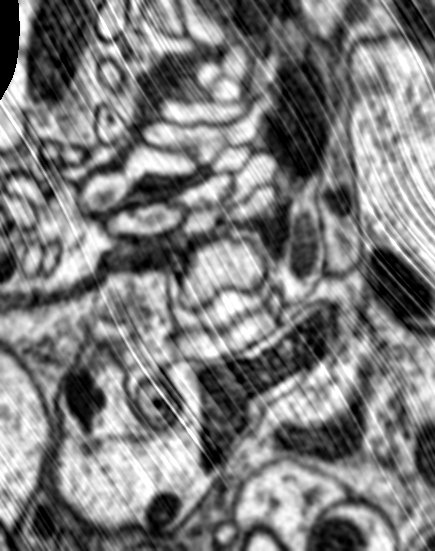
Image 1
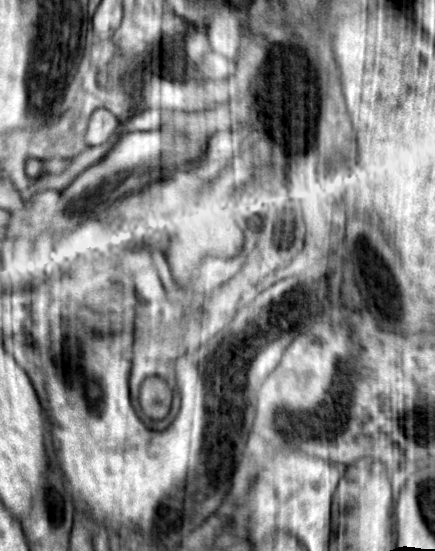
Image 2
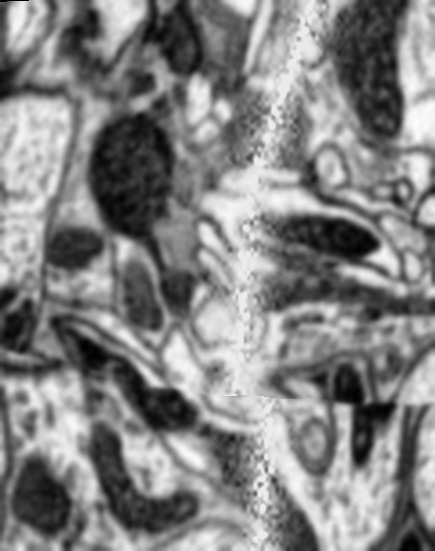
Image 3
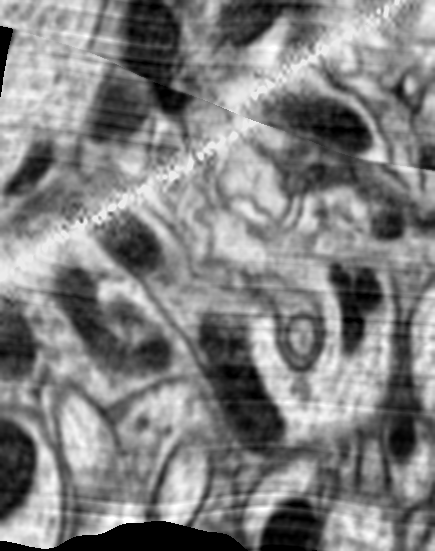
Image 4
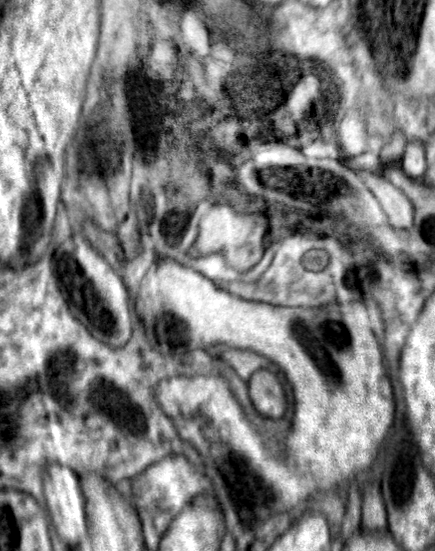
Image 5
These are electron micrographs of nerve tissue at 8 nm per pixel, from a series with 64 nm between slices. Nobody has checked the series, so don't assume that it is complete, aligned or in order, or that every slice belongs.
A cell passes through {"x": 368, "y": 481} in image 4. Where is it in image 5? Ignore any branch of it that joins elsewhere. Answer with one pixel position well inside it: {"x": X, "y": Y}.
{"x": 374, "y": 508}

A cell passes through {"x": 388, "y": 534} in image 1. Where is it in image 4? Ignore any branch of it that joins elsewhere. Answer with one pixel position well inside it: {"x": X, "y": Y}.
{"x": 87, "y": 439}

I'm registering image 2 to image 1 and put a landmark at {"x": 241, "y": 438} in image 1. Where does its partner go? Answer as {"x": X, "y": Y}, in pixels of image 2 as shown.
{"x": 242, "y": 438}

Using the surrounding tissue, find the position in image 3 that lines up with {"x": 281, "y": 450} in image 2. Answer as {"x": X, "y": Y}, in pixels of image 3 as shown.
{"x": 196, "y": 530}

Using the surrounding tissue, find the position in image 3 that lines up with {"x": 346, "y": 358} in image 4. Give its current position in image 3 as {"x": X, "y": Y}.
{"x": 355, "y": 467}

